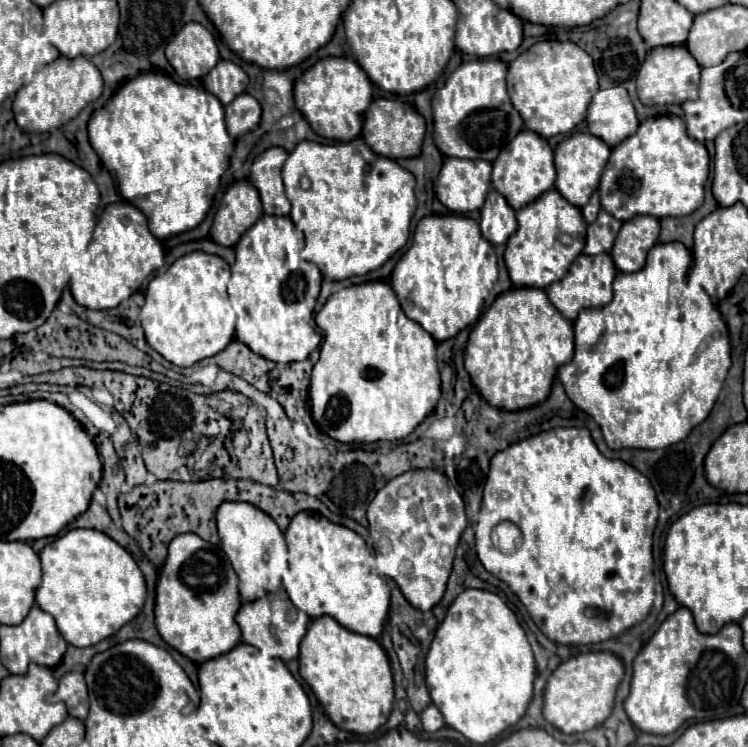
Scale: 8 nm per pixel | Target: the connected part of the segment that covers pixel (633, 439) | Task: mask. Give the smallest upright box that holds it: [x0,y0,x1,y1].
[559,242,731,450]

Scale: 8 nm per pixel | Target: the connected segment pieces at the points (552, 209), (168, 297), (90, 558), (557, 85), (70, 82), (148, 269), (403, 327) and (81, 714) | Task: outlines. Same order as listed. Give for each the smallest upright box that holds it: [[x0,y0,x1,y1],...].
[[505,188,585,288],[141,252,235,366],[35,528,145,648],[509,42,599,138],[15,56,103,132],[69,202,163,310],[309,282,441,444],[57,672,89,720]]

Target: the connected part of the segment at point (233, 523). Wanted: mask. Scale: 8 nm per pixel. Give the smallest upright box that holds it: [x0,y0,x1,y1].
[217,502,289,602]

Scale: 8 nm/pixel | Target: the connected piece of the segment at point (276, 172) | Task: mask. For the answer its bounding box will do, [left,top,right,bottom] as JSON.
[249,148,291,216]

